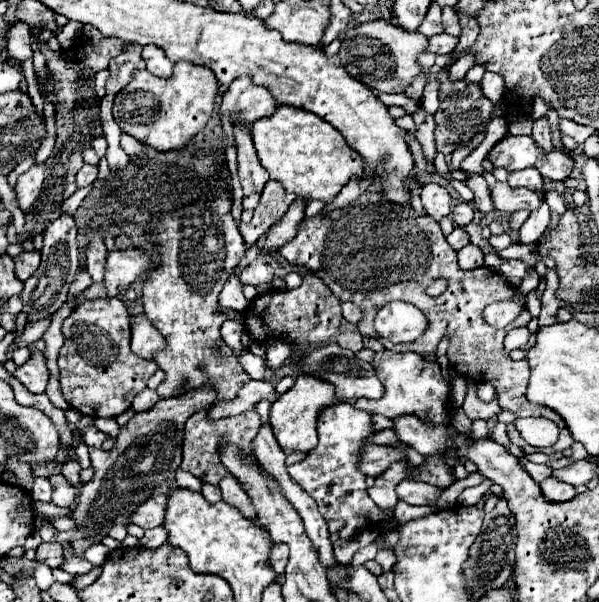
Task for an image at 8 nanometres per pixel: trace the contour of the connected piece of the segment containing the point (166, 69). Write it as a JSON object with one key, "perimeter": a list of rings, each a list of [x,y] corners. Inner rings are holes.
{"perimeter":[[[144,46],[142,48],[142,58],[146,60],[146,68],[158,76],[158,78],[170,78],[172,74],[172,62],[166,58],[164,50],[158,46]]]}

